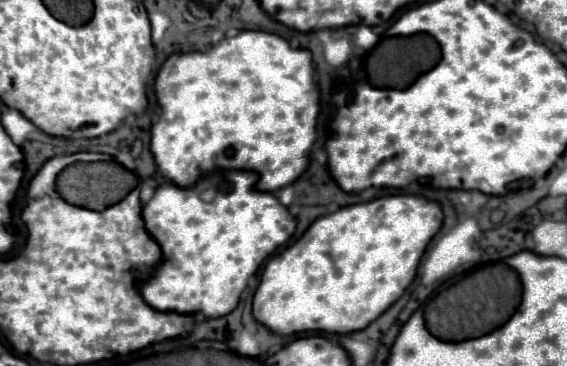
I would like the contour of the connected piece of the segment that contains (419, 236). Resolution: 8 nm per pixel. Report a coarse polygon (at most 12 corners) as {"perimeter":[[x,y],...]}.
{"perimeter":[[441,205],[319,217],[265,265],[279,335],[367,327],[411,285]]}

